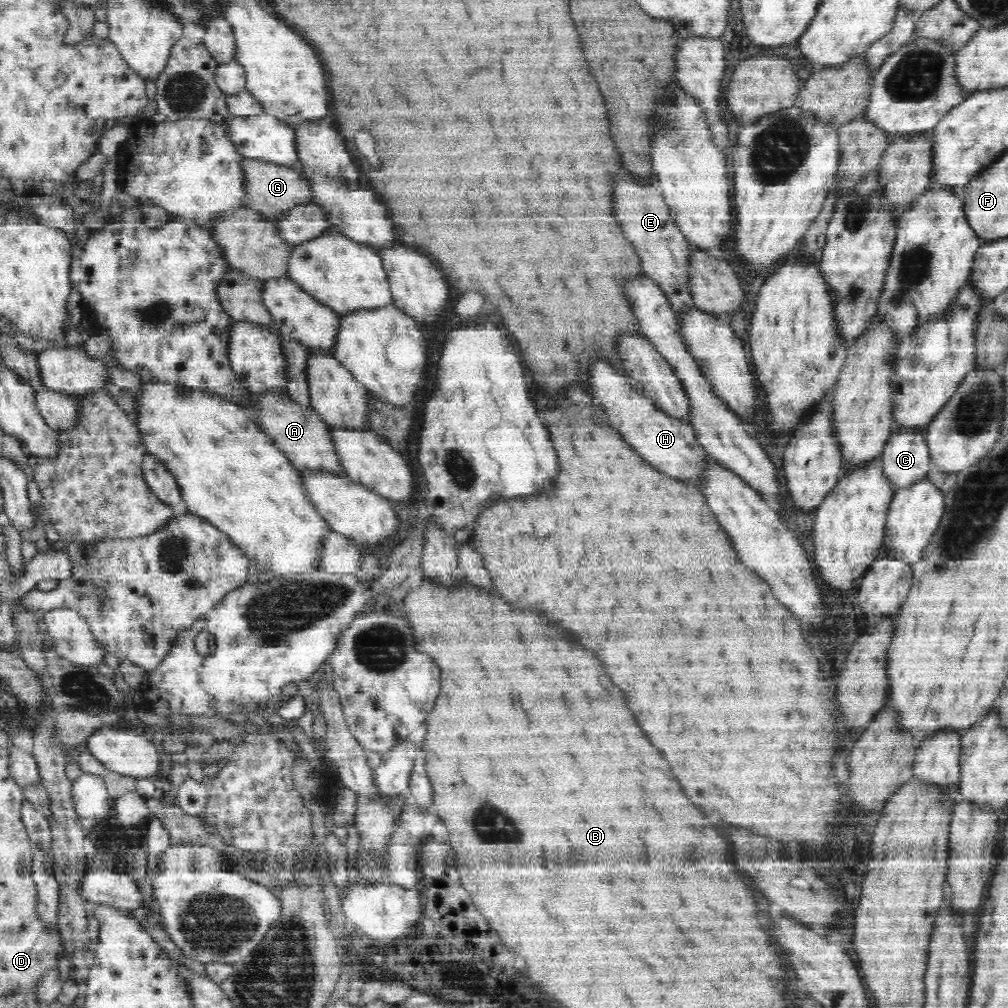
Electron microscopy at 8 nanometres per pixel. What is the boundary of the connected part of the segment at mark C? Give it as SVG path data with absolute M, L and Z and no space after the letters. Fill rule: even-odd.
M926 424L896 426L886 440L883 452L883 469L886 476L898 488L912 482L920 482L927 476L932 465L931 452L927 443Z

